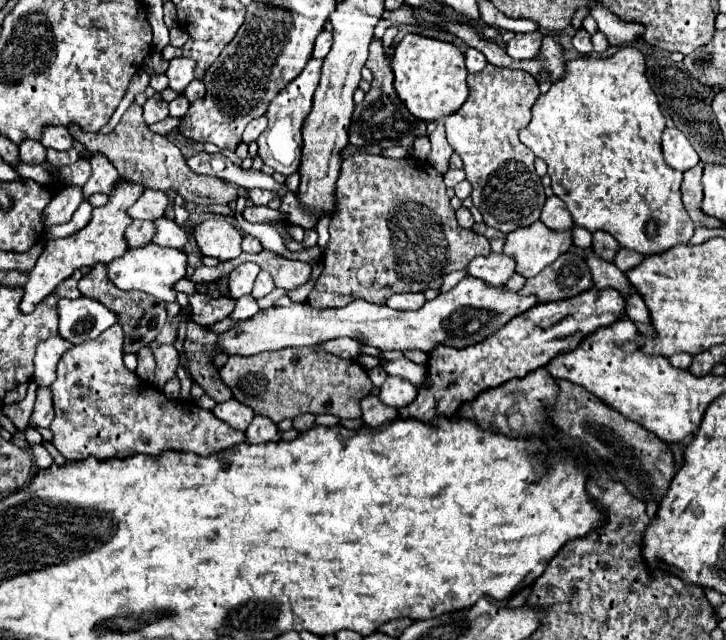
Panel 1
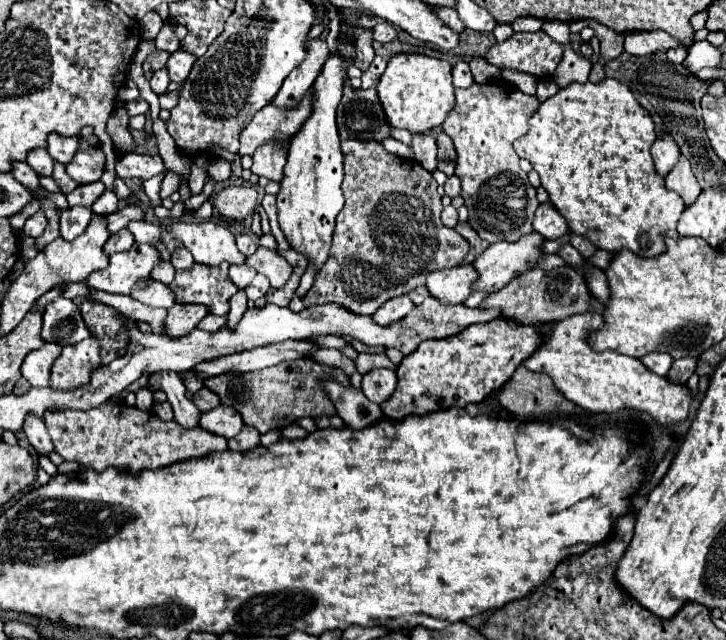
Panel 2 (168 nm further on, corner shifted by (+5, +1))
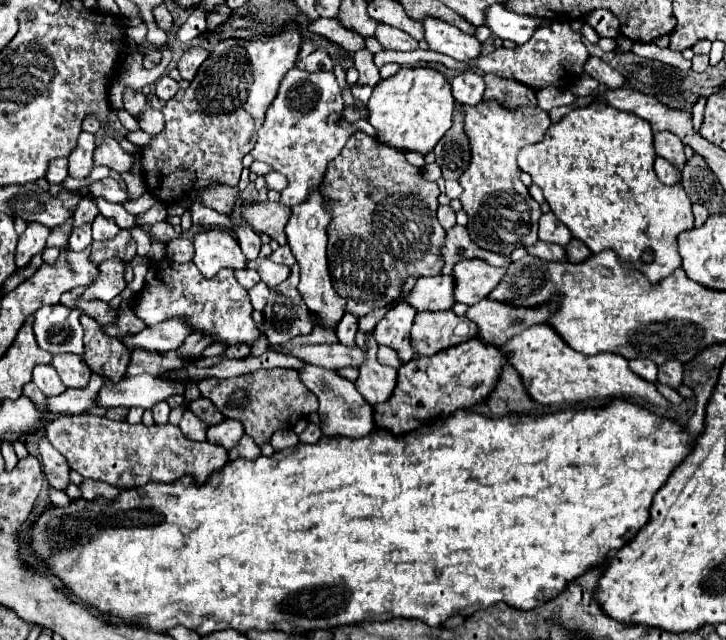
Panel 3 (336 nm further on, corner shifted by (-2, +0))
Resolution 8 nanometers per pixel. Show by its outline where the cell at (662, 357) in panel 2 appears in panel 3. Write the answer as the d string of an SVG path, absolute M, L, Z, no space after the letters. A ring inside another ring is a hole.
M631 360L629 368L643 380L649 380L649 382L657 380L657 364L651 364L651 360Z

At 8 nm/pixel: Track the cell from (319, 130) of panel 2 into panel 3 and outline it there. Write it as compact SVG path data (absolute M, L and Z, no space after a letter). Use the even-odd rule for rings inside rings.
M315 188L315 192L307 198L305 204L299 204L299 208L293 208L293 214L287 222L287 238L289 238L289 246L291 252L295 256L295 260L299 262L299 294L303 296L307 308L311 310L313 316L313 324L321 326L325 330L335 330L339 320L345 314L345 304L347 300L343 300L343 296L339 296L333 288L329 270L327 270L327 224L329 224L331 216L323 206L323 196L319 196L319 190Z

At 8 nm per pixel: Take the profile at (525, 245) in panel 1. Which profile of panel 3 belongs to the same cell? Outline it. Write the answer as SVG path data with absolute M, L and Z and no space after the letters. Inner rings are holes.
M463 260L453 266L455 280L455 302L463 302L467 306L477 304L499 284L505 268L493 268L483 260Z

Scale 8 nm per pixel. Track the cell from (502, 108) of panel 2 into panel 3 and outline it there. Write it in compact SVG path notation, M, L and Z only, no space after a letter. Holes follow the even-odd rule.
M481 102L477 106L465 106L463 110L465 132L471 140L471 164L459 178L459 184L463 186L459 200L469 216L467 230L479 248L507 256L515 248L527 248L537 240L537 220L541 210L529 196L527 186L519 180L517 154L523 146L543 140L551 124L549 114L541 108L505 110L497 102Z

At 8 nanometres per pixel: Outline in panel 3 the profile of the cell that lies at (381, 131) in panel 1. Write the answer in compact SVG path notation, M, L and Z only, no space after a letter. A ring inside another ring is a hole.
M343 90L343 100L345 100L345 112L343 112L345 120L355 122L359 118L367 118L367 108L351 96L351 90Z

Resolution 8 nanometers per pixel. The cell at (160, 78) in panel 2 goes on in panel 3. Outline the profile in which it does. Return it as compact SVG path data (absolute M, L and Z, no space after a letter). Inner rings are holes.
M165 76L165 78L161 78L159 82L157 82L157 88L155 88L155 94L157 94L157 98L161 98L161 100L171 100L175 94L177 94L177 90L179 90L179 84L173 80L173 78L169 78L169 76Z

